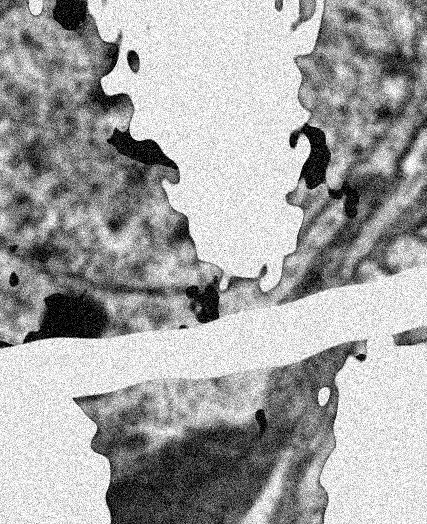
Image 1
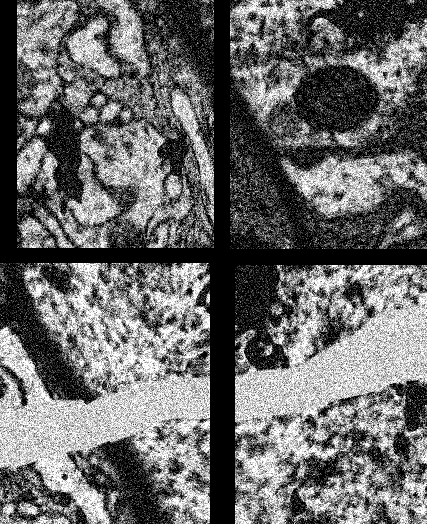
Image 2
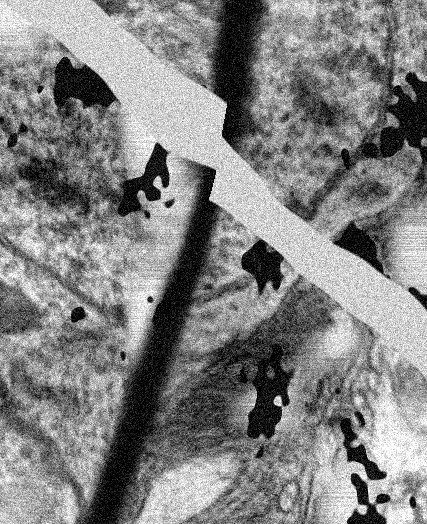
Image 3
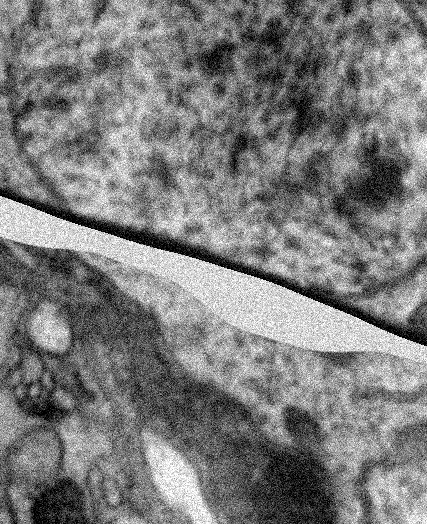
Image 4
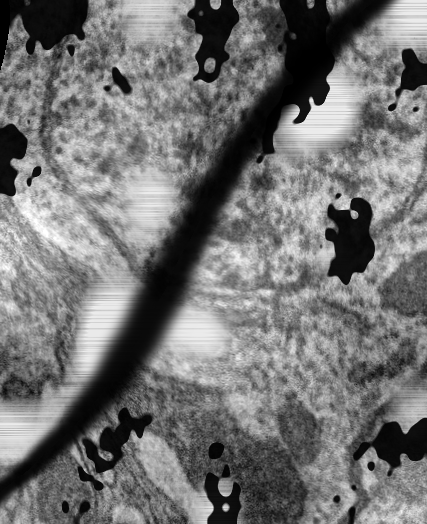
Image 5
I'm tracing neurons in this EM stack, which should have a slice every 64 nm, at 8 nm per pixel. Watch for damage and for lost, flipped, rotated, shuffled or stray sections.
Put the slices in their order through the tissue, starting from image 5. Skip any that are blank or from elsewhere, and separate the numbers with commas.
5, 3, 4, 1, 2

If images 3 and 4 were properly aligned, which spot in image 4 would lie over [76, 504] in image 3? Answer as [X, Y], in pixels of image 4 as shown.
[369, 482]

